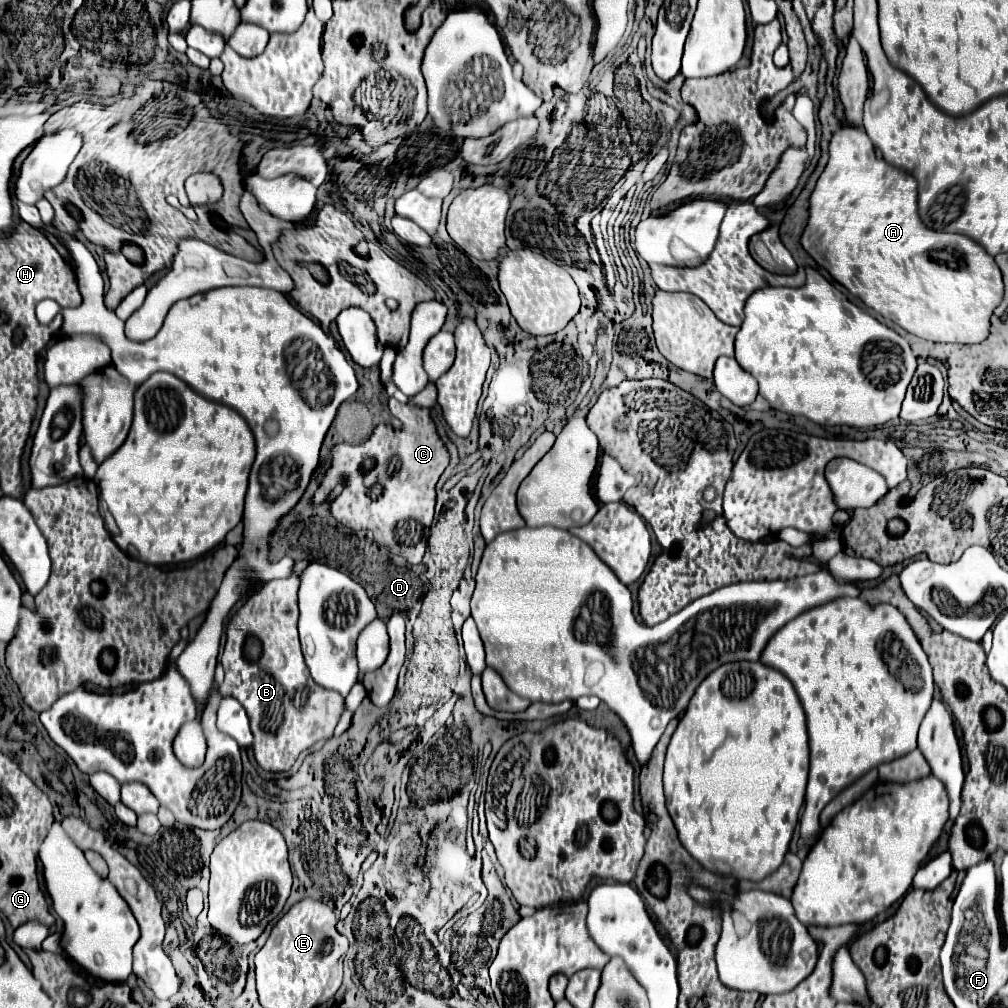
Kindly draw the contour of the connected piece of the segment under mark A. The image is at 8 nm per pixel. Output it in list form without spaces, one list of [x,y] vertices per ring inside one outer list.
[[[845,126],[829,142],[829,162],[809,198],[807,226],[799,238],[803,250],[865,306],[909,334],[931,342],[977,344],[989,336],[989,318],[1003,300],[1001,270],[975,240],[963,234],[929,230],[919,218],[917,180],[877,156],[863,128]]]

